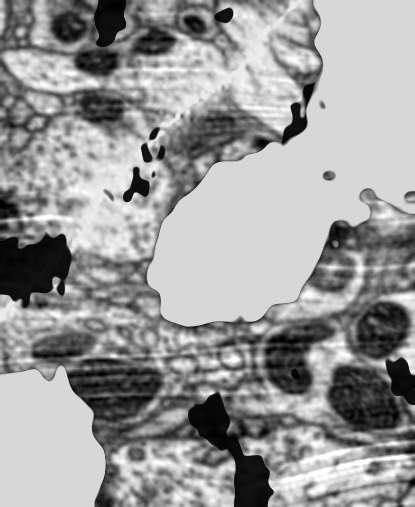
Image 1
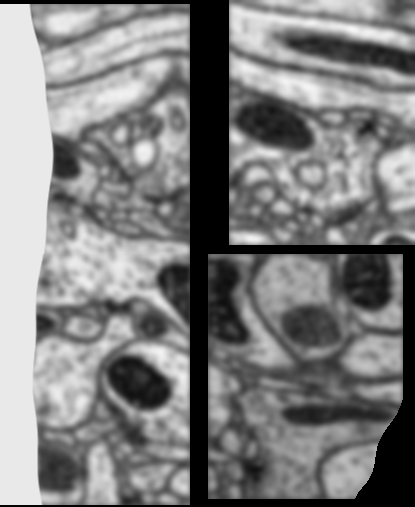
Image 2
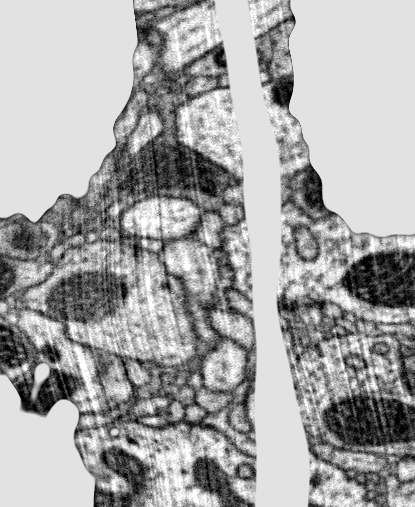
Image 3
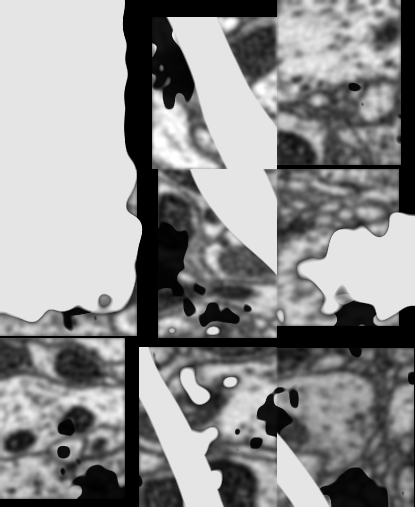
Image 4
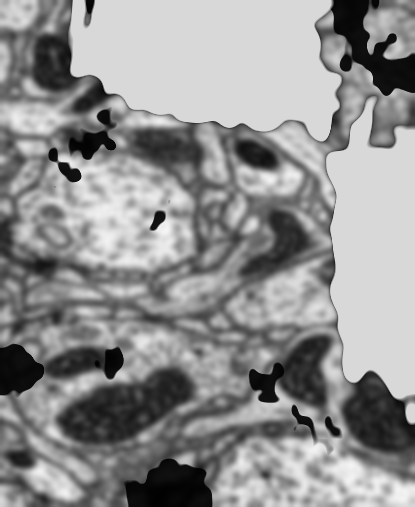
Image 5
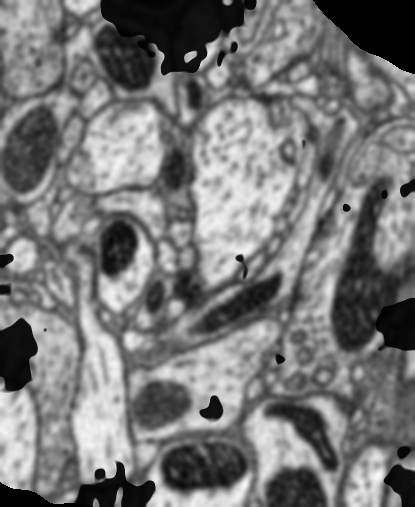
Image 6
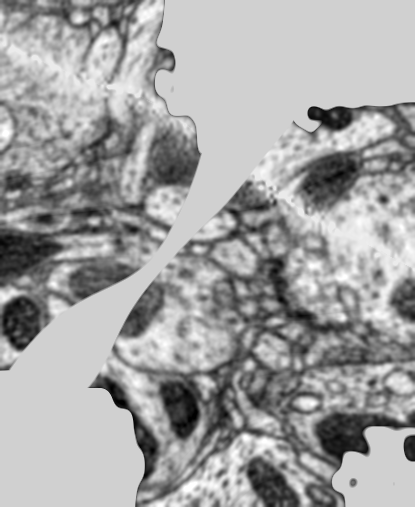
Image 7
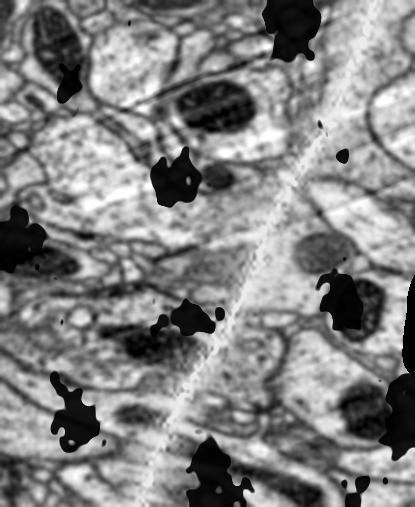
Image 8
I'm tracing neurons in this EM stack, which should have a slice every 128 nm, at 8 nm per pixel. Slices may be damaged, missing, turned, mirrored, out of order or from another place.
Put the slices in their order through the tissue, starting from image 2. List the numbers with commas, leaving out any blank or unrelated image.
2, 8, 6, 5, 1, 4, 7, 3

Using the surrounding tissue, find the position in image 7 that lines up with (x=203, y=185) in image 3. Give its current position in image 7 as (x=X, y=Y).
(x=253, y=203)

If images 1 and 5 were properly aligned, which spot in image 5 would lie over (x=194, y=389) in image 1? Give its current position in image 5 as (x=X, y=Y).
(x=204, y=400)

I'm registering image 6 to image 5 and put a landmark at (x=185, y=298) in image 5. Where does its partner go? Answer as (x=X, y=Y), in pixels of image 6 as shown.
(x=278, y=277)

